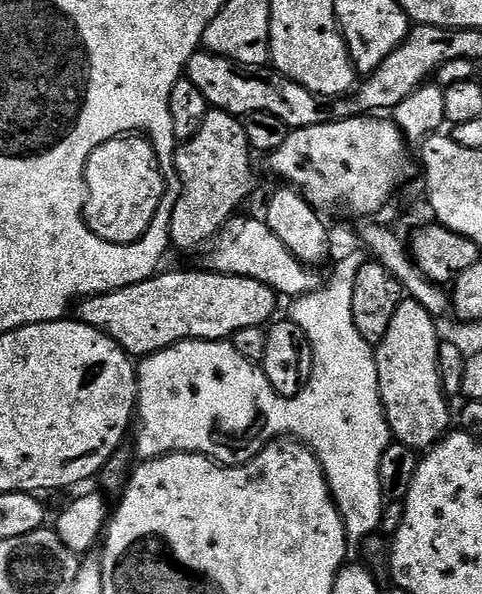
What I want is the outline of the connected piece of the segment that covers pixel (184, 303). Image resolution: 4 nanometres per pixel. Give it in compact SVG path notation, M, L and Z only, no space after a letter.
M174 270L171 274L158 272L143 282L107 294L94 294L90 298L83 298L76 306L77 317L84 324L107 334L120 349L138 360L174 346L177 342L230 340L236 332L240 332L240 328L266 326L275 317L274 309L277 308L280 298L268 284L260 284L260 280L244 276L228 276L203 270Z

